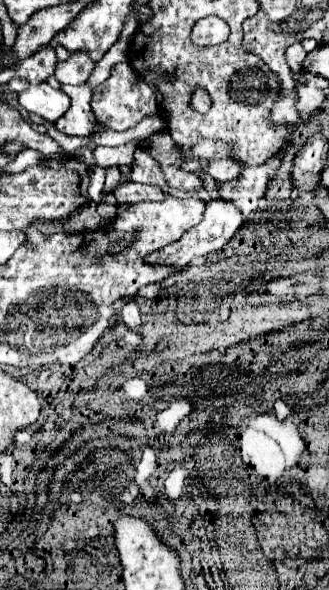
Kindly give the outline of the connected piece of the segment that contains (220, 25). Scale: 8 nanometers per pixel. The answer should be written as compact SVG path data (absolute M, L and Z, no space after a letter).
M209 17L209 19L199 19L193 27L191 39L197 45L213 45L213 43L223 43L229 37L229 27L223 19L219 17Z

